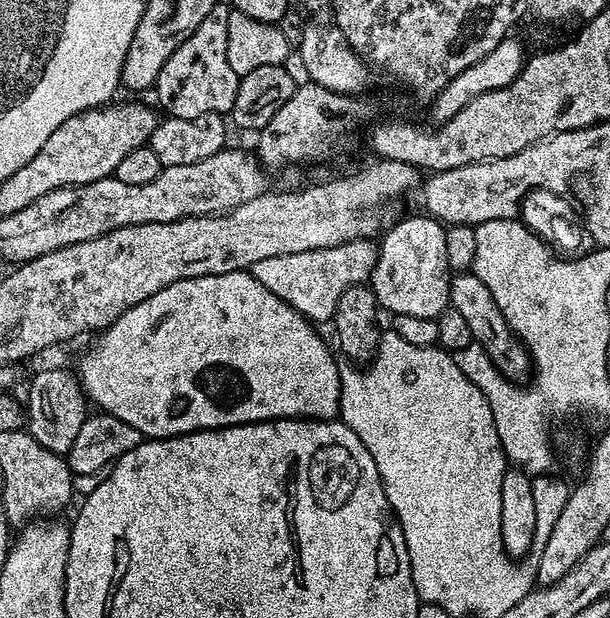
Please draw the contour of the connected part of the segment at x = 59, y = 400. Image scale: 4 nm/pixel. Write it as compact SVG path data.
M45 368L29 384L29 397L24 397L23 407L27 431L39 446L58 454L67 454L75 438L79 438L79 426L87 419L86 393L81 391L81 381L65 368Z

